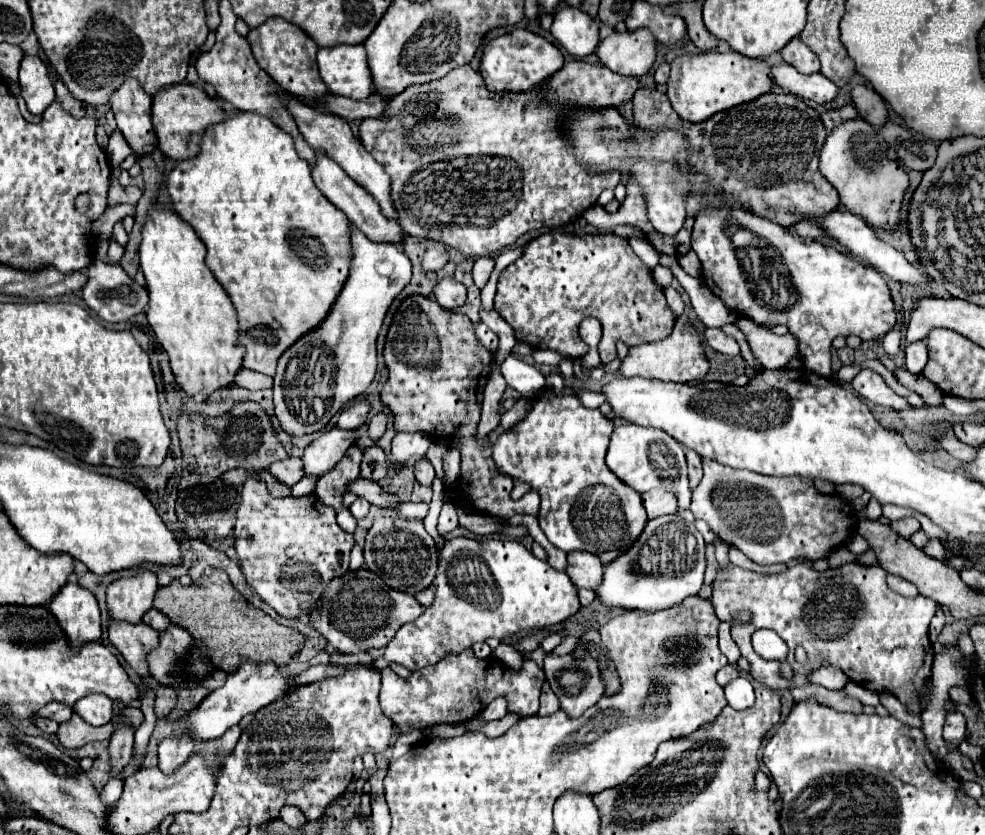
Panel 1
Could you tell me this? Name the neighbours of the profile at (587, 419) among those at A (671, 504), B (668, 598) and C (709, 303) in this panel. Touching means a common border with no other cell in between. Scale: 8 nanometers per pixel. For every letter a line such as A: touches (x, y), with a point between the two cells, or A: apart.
A: touches (644, 506)
B: touches (630, 547)
C: apart

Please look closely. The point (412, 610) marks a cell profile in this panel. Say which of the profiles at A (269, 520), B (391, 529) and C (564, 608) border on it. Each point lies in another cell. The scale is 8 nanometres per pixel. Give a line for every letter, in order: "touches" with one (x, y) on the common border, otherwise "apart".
A: touches (325, 590)
B: touches (387, 584)
C: touches (403, 626)

